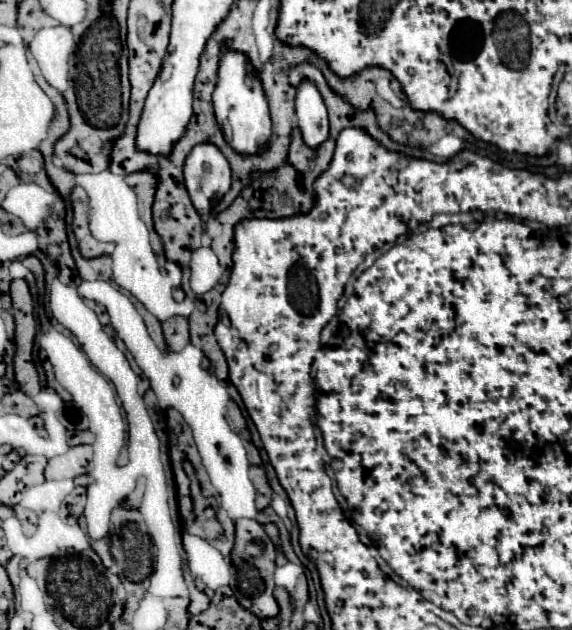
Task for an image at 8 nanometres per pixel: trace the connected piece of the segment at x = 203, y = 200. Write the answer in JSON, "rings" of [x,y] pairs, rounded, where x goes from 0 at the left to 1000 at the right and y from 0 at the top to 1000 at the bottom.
{"rings":[[[343,229],[322,257],[322,289],[343,333],[350,340],[371,337],[374,317],[402,302],[402,263],[385,235]]]}

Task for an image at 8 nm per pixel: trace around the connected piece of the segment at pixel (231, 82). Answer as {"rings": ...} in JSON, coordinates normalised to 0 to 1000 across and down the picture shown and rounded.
{"rings":[[[392,67],[385,79],[388,79],[388,92],[385,92],[385,108],[381,108],[381,130],[371,149],[378,190],[395,213],[395,222],[413,241],[448,244],[469,229],[472,210],[476,210],[469,159],[458,140],[455,117],[444,111],[444,105],[427,89],[427,83],[402,76],[399,67]]]}

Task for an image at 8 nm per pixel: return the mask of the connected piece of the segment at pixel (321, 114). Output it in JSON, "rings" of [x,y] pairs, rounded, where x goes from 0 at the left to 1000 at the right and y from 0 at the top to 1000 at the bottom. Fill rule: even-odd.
{"rings":[[[538,124],[517,140],[517,184],[531,225],[542,235],[559,232],[573,219],[573,181],[552,133]]]}

